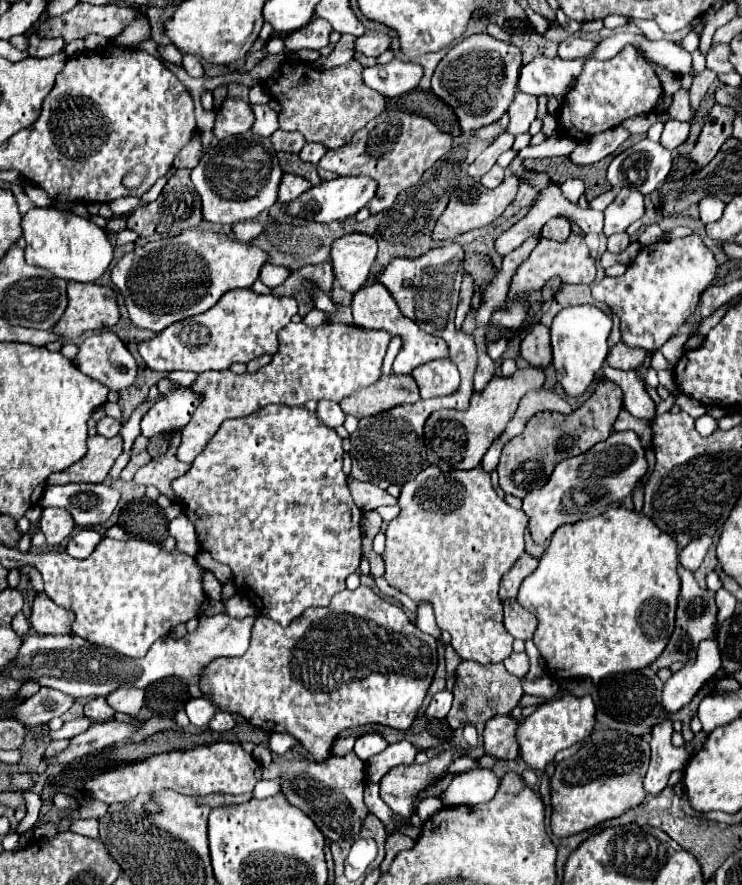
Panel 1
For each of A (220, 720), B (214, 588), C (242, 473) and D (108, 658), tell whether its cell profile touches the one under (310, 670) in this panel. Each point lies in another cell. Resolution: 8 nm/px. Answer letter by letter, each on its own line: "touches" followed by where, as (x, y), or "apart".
A: touches (228, 712)
B: apart
C: touches (301, 614)
D: touches (231, 656)

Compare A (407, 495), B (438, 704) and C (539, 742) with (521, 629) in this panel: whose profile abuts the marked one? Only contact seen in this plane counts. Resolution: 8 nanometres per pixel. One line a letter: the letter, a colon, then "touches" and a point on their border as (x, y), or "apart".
A: touches (503, 624)
B: apart
C: apart

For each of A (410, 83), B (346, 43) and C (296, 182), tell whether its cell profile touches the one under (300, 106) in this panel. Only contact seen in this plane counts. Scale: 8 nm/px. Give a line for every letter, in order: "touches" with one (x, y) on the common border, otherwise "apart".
A: touches (372, 88)
B: touches (330, 68)
C: apart

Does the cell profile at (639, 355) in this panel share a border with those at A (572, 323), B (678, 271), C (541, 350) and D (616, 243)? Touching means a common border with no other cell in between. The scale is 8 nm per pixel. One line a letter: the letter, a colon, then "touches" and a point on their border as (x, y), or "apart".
A: touches (607, 355)
B: touches (635, 347)
C: apart
D: apart

